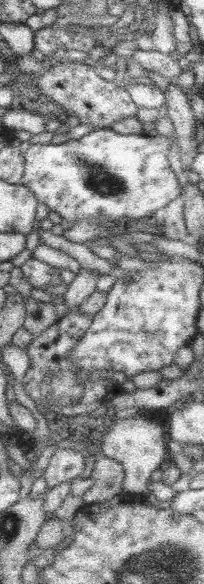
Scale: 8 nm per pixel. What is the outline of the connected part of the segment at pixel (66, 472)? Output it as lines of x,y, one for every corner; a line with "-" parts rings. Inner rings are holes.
56,449
51,454
49,462
42,472
42,477
48,489
75,479
85,465
83,458
82,452
71,449

